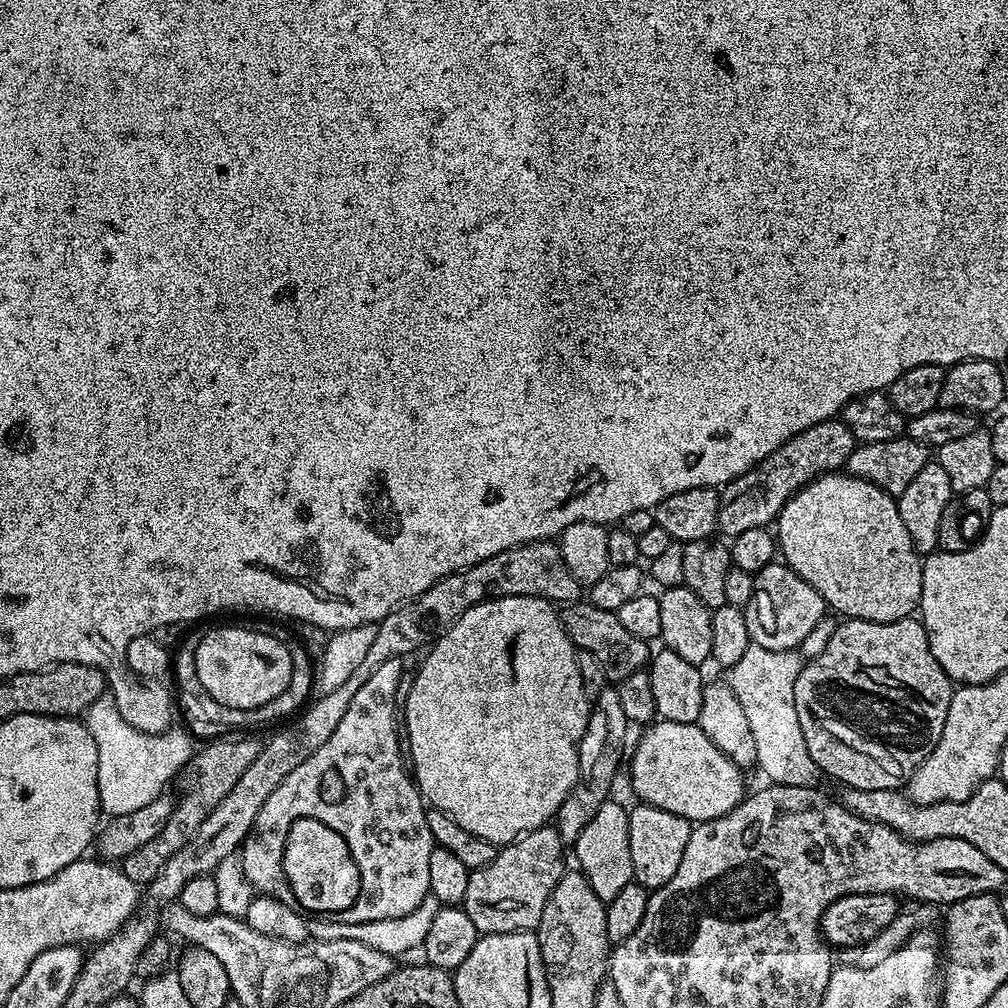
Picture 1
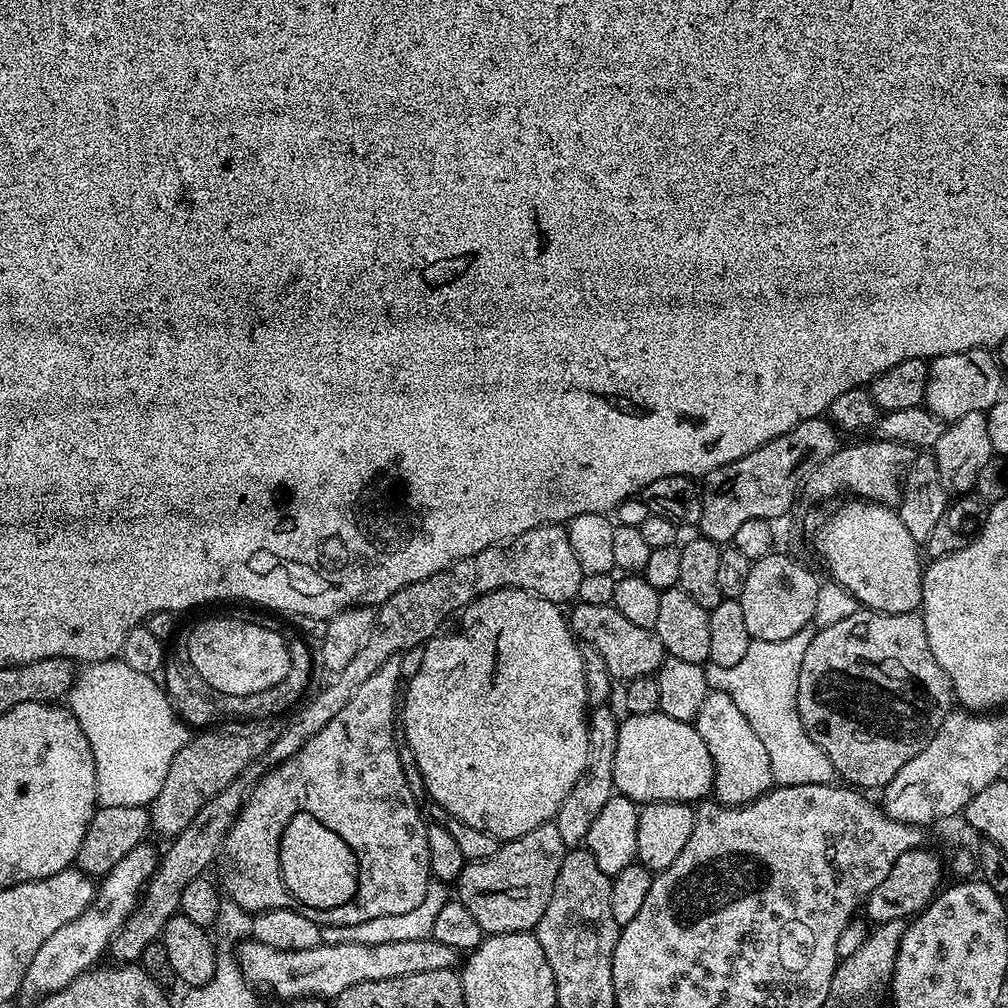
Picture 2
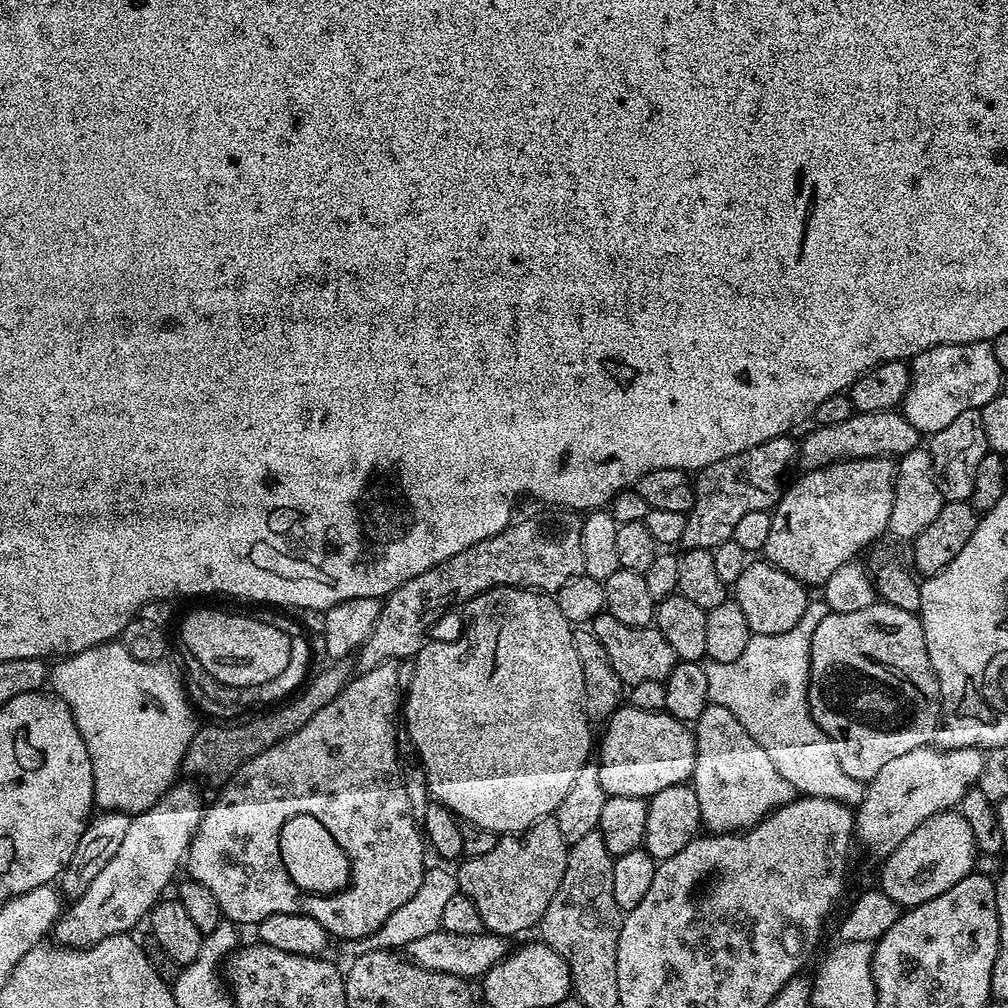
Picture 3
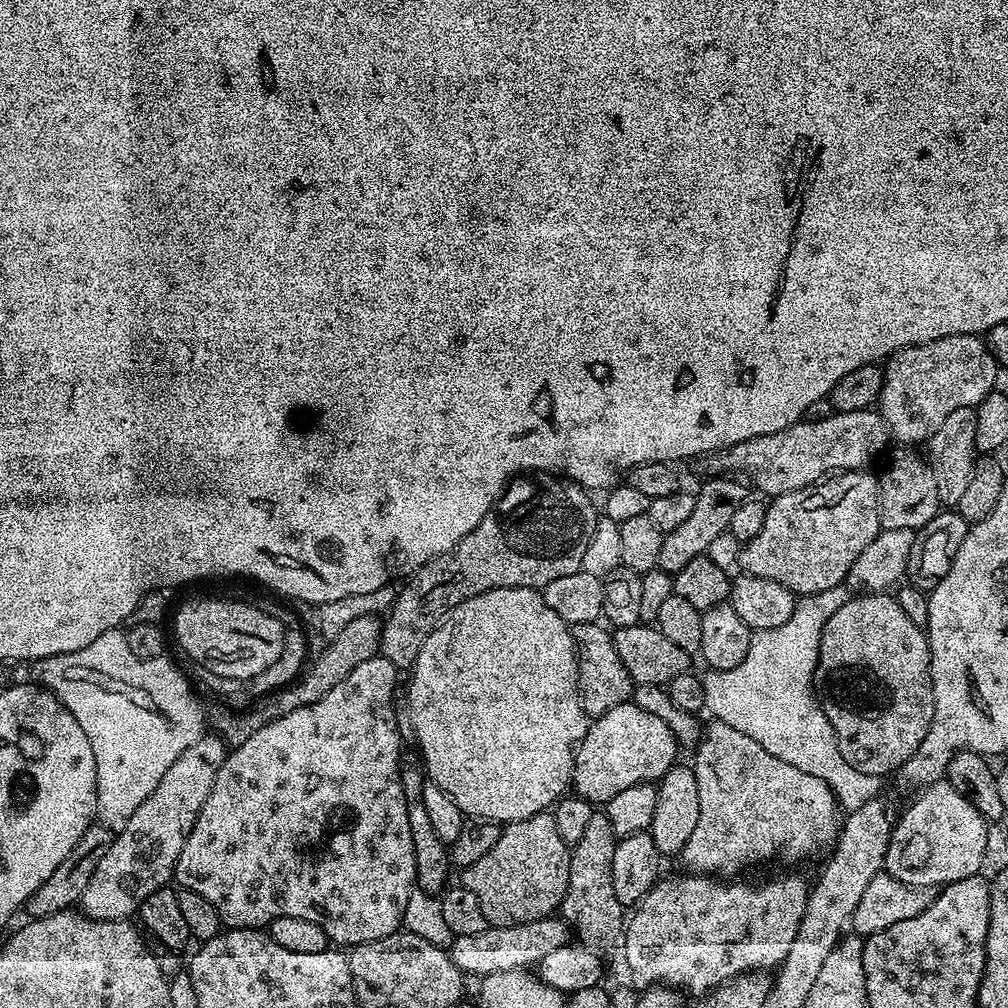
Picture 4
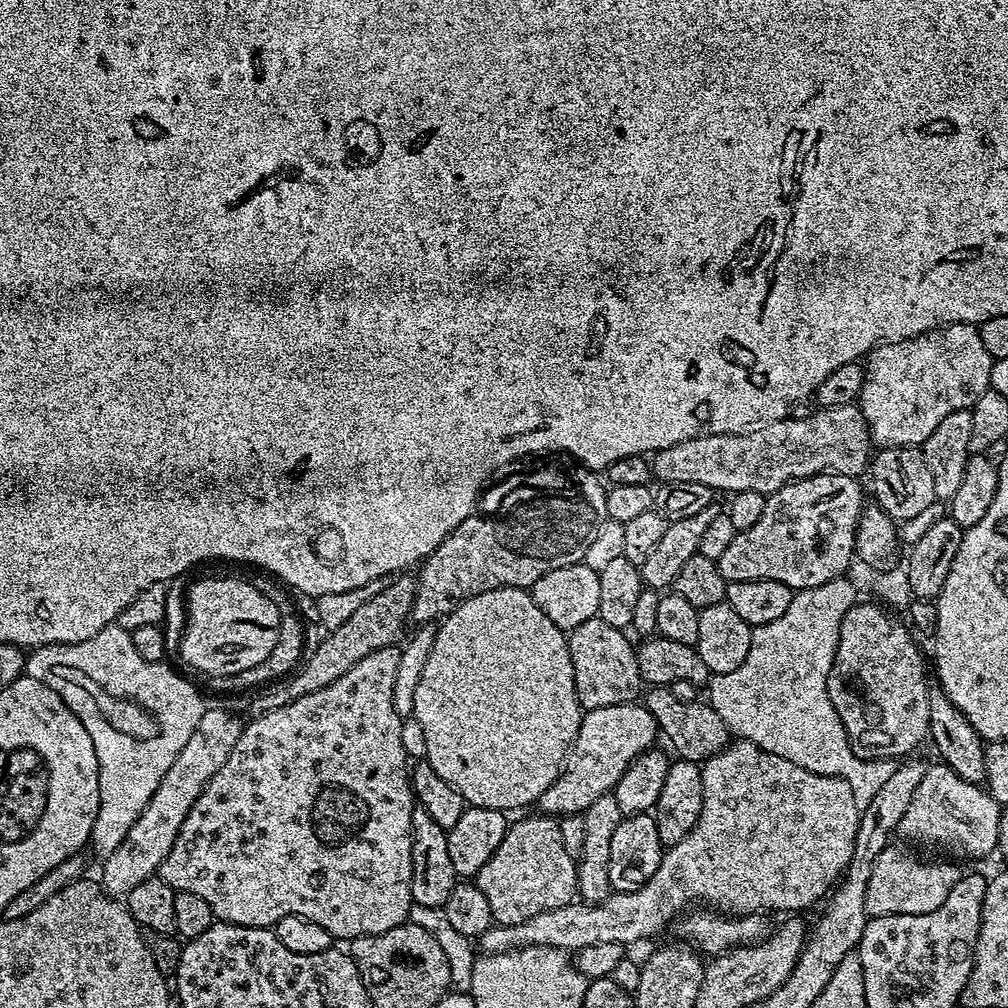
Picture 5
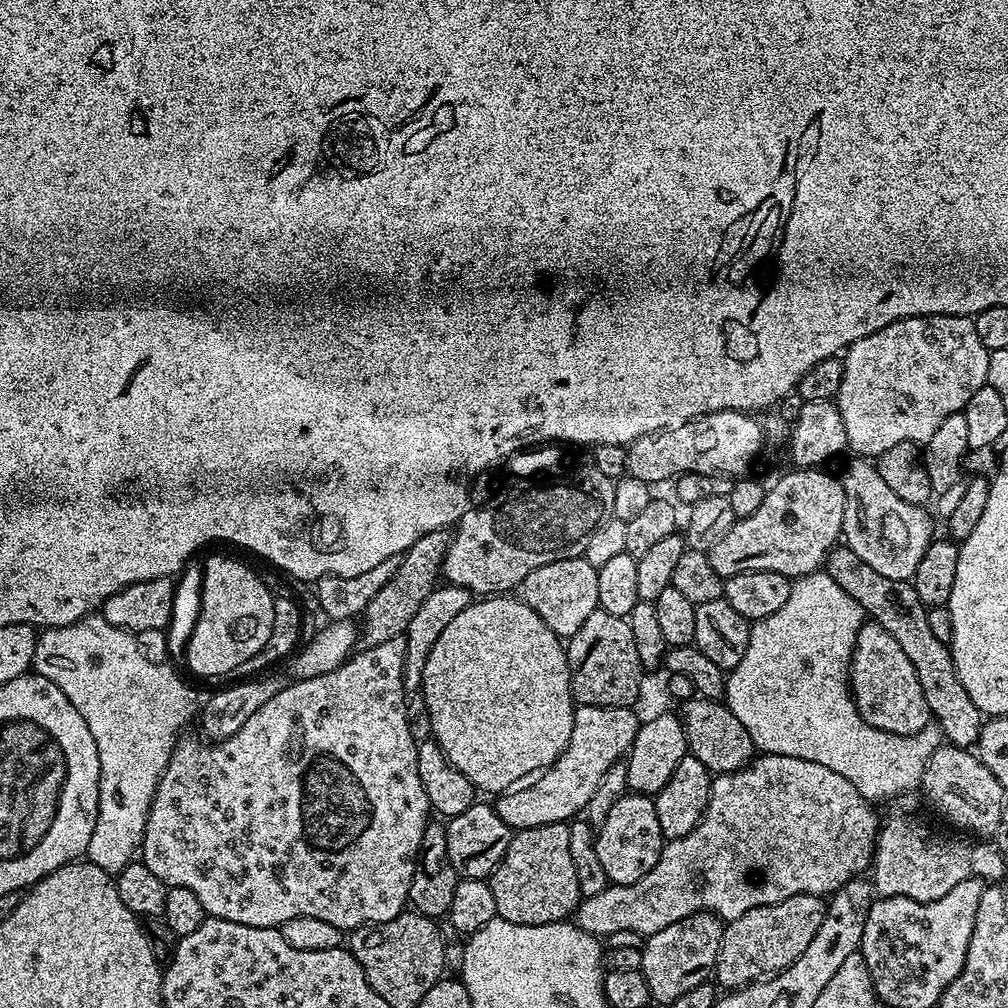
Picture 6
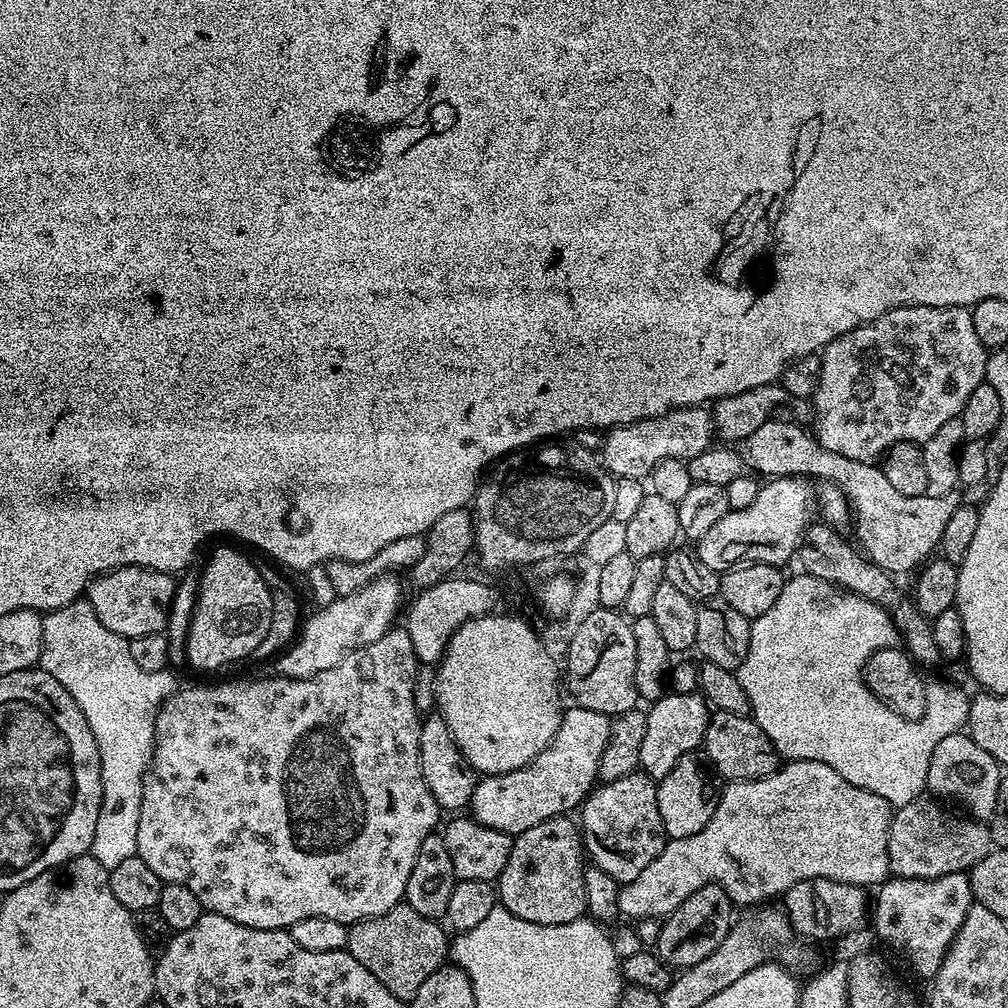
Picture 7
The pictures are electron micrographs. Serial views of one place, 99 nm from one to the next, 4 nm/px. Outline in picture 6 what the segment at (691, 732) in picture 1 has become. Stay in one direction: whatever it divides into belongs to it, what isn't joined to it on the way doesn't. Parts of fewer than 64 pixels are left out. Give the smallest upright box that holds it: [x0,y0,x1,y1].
[494,705,642,830]

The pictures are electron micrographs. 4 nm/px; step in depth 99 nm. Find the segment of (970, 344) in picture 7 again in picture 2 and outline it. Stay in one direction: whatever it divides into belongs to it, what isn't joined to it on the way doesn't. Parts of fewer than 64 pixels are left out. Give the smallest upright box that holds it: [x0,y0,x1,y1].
[924,348,1002,422]

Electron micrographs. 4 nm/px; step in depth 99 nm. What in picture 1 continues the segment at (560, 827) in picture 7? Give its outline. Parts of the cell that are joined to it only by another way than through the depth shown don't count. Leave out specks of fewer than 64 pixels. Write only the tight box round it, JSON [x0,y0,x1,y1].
[462,826,566,934]

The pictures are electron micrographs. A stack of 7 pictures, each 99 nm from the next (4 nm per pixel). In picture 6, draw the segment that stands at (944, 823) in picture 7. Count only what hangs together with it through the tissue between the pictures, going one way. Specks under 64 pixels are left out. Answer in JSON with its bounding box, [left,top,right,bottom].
[872,816,1006,902]

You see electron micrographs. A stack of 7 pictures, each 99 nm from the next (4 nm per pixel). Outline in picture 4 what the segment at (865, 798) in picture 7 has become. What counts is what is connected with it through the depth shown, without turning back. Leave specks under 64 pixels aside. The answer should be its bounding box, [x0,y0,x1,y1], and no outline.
[450,720,842,978]

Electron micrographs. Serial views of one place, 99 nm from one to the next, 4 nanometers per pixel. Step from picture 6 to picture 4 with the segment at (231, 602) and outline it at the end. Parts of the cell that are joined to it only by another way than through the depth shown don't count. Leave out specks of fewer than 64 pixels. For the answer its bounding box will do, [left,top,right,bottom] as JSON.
[176,600,285,680]

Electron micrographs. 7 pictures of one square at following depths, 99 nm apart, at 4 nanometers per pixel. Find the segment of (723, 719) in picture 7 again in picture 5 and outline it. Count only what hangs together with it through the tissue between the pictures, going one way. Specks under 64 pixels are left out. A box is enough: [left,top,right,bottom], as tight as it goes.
[642,686,730,762]

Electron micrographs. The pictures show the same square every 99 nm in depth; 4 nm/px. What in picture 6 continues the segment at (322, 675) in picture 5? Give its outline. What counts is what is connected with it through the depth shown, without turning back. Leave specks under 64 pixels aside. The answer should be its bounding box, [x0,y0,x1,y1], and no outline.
[358,530,449,647]

